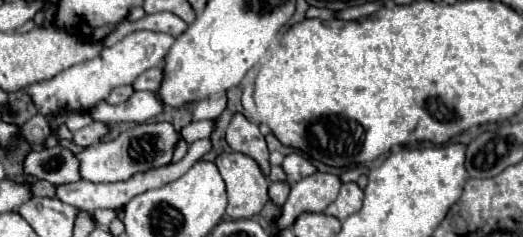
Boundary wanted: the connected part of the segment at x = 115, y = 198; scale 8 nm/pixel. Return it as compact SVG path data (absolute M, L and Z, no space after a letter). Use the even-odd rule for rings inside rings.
M203 138L203 140L197 140L189 146L187 154L183 156L183 160L179 162L169 162L167 166L159 166L159 168L151 168L143 174L135 174L131 176L127 182L107 182L107 184L93 184L93 182L85 182L85 180L79 180L79 182L73 182L73 184L63 184L63 186L57 186L57 198L61 202L67 202L79 210L87 210L89 214L95 212L97 208L113 208L113 210L119 210L123 208L131 198L147 192L147 190L153 190L153 188L161 188L173 180L177 180L181 174L185 174L197 160L201 160L207 152L211 150L211 140L209 138Z

